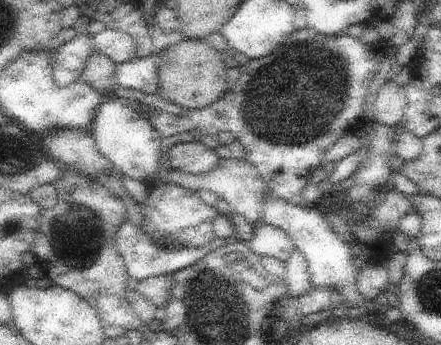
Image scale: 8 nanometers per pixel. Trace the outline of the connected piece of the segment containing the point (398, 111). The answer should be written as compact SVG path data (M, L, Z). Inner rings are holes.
M386 81L378 95L370 100L370 115L384 125L399 126L408 105L405 87Z

